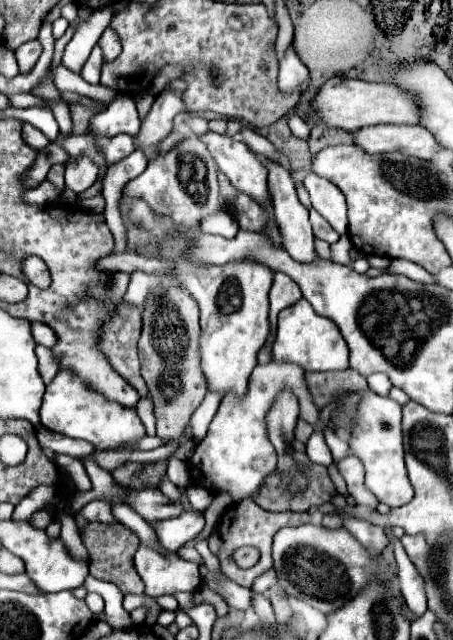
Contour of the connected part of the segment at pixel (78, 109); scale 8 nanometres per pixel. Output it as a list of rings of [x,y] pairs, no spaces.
[[[72,103],[70,105],[70,111],[72,111],[72,123],[74,123],[72,133],[76,133],[76,135],[84,133],[88,121],[94,117],[96,111],[90,109],[90,107],[86,107],[86,105],[82,105],[82,103]]]

